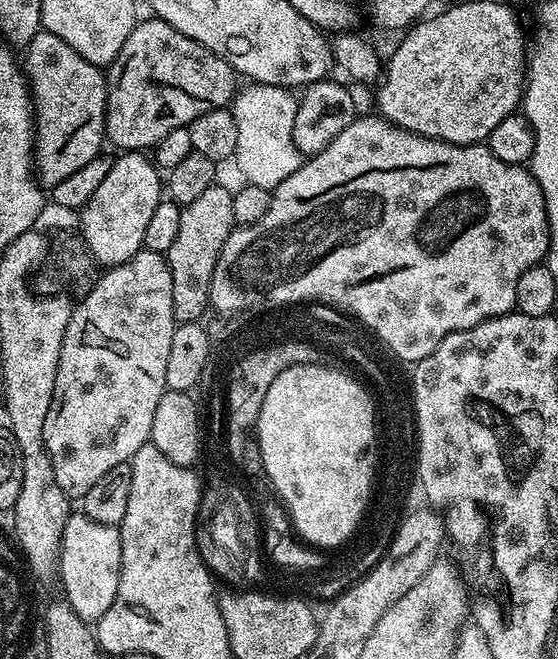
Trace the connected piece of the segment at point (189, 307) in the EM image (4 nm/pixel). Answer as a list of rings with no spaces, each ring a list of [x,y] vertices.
[[[214,182],[192,203],[181,207],[180,226],[166,259],[172,276],[172,297],[180,322],[197,317],[208,307],[208,286],[212,281],[214,266],[236,223],[233,218],[233,191]]]

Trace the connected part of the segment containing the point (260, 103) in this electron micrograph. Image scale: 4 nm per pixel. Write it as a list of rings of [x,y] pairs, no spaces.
[[[263,85],[260,92],[265,98],[235,97],[230,110],[238,127],[238,146],[235,147],[234,164],[244,180],[268,191],[277,188],[290,174],[303,164],[302,153],[293,140],[295,118],[299,99],[289,89],[276,85]]]

